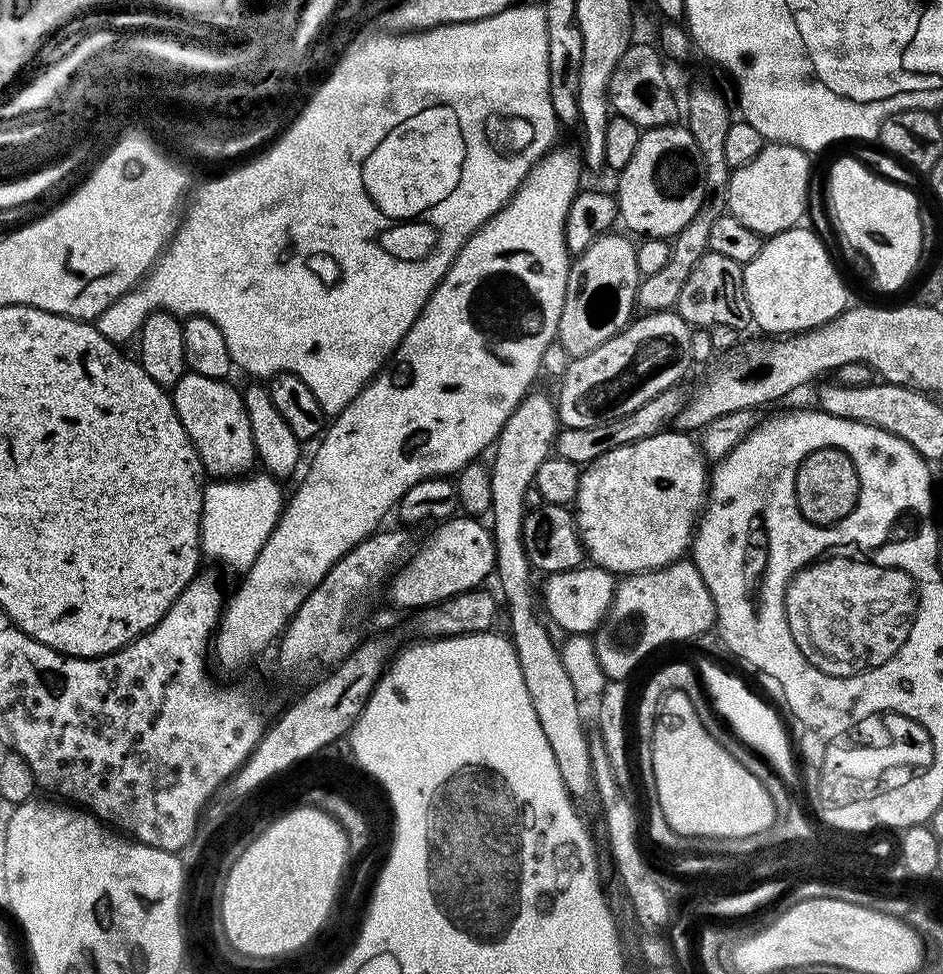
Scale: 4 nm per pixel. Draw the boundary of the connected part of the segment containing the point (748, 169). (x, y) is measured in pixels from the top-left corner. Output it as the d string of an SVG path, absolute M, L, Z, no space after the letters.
M765 143L754 162L731 169L727 215L738 218L746 230L754 230L761 238L797 227L808 204L808 160L809 153L793 144Z

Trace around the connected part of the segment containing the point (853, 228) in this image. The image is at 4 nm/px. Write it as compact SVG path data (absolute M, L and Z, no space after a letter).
M836 160L828 172L828 204L836 219L836 228L852 248L857 248L868 259L872 276L884 292L896 292L912 276L920 264L920 251L924 248L924 224L920 221L920 200L908 188L875 176L860 160Z

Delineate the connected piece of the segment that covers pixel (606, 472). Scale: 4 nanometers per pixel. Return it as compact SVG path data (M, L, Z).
M672 431L618 446L581 471L574 515L587 559L595 567L613 574L653 572L689 551L706 503L710 468L695 439Z

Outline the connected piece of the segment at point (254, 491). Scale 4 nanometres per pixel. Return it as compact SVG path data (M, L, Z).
M260 470L257 476L220 478L204 489L200 515L200 550L205 557L217 560L228 568L247 570L258 558L266 538L274 530L286 503L281 481Z

